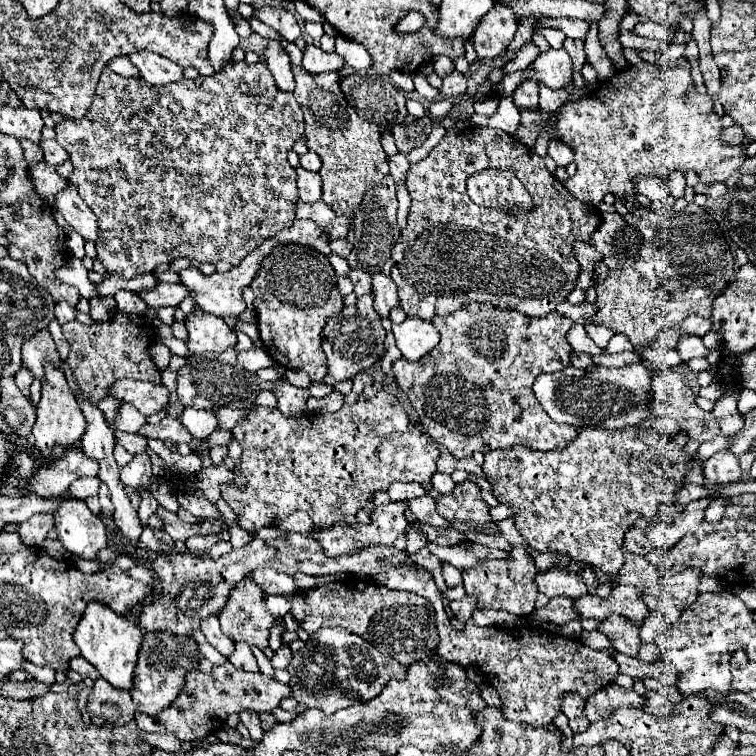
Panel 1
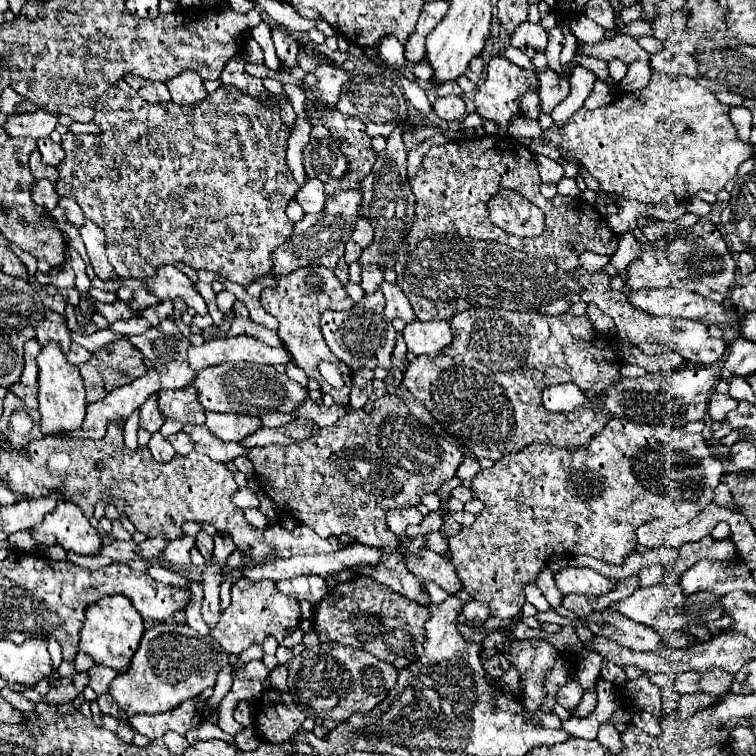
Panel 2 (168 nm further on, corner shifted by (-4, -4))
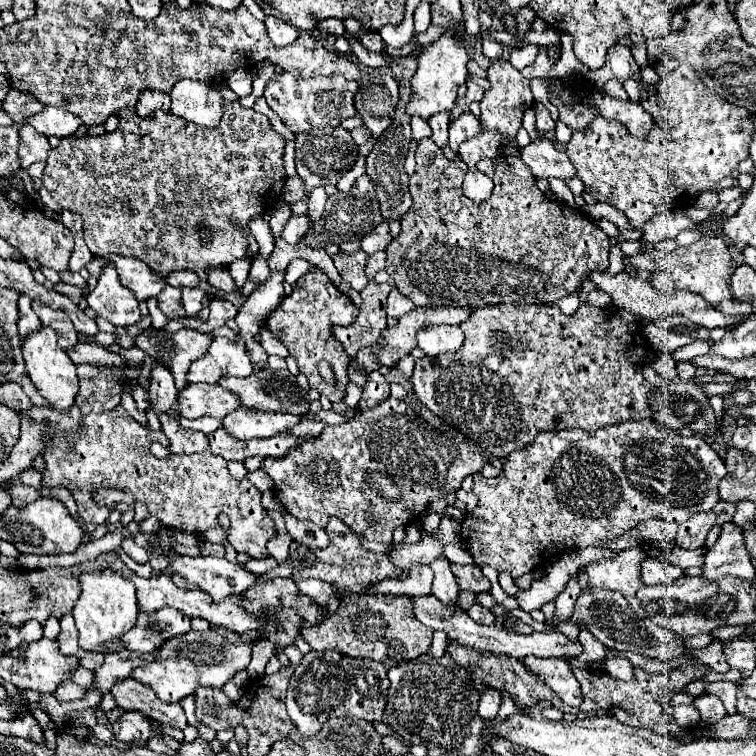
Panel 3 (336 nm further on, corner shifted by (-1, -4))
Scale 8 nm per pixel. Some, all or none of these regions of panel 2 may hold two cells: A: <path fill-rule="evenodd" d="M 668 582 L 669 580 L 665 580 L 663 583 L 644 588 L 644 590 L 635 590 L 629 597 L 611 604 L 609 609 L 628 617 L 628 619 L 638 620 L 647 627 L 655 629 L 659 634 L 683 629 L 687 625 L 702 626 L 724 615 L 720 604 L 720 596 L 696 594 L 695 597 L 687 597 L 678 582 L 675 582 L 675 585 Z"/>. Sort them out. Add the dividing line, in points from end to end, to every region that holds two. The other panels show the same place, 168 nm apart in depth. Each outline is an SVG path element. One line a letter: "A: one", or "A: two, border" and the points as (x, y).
A: one

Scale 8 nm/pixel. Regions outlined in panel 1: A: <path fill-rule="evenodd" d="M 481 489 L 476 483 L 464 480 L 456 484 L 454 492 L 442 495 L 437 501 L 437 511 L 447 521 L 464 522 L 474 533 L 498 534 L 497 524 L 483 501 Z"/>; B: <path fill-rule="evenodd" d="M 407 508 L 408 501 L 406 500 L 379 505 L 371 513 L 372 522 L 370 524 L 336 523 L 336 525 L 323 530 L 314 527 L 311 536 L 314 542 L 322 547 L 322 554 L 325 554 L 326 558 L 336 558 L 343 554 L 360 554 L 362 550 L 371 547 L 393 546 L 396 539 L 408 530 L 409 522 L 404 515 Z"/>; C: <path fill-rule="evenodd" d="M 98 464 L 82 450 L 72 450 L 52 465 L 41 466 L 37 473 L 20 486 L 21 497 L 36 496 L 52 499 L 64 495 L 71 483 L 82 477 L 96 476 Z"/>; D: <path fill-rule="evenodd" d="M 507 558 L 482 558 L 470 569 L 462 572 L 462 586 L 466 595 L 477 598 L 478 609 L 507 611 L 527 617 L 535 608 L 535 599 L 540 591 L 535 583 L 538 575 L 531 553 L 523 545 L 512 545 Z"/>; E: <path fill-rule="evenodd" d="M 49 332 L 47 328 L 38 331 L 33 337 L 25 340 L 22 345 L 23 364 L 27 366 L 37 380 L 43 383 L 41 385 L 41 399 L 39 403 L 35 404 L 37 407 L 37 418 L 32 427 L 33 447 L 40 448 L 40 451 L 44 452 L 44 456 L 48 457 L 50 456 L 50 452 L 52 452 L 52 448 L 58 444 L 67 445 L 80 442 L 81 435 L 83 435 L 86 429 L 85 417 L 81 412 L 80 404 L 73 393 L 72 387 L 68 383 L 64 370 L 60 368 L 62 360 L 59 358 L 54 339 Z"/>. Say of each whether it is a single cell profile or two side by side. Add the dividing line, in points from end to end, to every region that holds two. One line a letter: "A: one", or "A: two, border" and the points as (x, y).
A: one
B: one
C: one
D: one
E: two, border (59, 365), (47, 361), (43, 365), (45, 377), (42, 381)

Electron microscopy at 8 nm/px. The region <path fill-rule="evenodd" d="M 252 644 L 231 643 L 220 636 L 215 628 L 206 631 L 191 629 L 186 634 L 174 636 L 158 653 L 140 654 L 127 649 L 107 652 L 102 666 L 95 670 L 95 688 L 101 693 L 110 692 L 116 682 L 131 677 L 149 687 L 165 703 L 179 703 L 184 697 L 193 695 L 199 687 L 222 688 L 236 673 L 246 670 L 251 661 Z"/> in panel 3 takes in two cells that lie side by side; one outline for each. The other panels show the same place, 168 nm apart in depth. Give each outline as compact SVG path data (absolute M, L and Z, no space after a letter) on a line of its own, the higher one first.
M215 628L206 631L191 629L186 634L174 636L159 647L156 658L137 667L130 677L149 687L165 703L179 703L193 695L199 687L222 688L236 673L246 670L251 661L252 644L231 643L220 636Z
M127 649L107 652L104 663L95 670L95 688L101 693L108 693L116 682L127 679L135 668L143 667L155 658L156 653L140 654Z

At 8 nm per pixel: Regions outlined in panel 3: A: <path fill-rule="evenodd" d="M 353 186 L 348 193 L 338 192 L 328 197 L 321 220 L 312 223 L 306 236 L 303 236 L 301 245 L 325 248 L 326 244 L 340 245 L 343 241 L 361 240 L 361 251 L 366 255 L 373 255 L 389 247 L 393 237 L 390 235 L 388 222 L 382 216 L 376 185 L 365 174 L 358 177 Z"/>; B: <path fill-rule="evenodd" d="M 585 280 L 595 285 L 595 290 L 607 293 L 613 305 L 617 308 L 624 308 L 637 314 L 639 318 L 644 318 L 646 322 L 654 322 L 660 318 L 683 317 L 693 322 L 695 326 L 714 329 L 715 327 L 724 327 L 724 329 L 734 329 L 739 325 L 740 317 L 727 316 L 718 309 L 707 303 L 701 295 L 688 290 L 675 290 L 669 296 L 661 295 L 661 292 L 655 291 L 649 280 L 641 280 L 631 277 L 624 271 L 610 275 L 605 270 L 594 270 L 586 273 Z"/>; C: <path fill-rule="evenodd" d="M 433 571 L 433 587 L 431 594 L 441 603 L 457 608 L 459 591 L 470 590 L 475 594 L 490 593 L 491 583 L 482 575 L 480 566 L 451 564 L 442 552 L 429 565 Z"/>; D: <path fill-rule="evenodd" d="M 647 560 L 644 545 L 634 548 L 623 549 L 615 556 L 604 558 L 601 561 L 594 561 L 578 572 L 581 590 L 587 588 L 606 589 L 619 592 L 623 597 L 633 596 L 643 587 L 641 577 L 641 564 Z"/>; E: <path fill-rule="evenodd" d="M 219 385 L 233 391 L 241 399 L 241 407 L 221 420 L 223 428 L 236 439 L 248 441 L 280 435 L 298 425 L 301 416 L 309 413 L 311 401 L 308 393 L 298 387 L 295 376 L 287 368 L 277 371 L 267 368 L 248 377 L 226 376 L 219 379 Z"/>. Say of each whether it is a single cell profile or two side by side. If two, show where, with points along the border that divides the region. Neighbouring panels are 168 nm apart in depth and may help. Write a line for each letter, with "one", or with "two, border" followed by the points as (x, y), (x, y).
A: two, border (384, 220), (372, 230), (360, 239)
B: one
C: two, border (451, 564), (450, 570), (461, 589)
D: one
E: two, border (241, 406), (271, 411), (300, 416)

